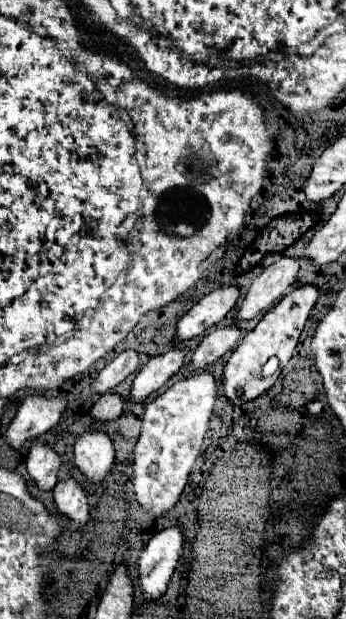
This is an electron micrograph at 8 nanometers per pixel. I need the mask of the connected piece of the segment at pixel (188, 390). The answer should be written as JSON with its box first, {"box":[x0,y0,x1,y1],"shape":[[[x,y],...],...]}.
{"box":[133,369,217,515],"shape":[[[203,369],[193,377],[181,377],[165,393],[145,405],[141,435],[133,453],[133,491],[145,511],[157,515],[171,509],[179,501],[199,455],[217,399],[217,379],[211,371]]]}

